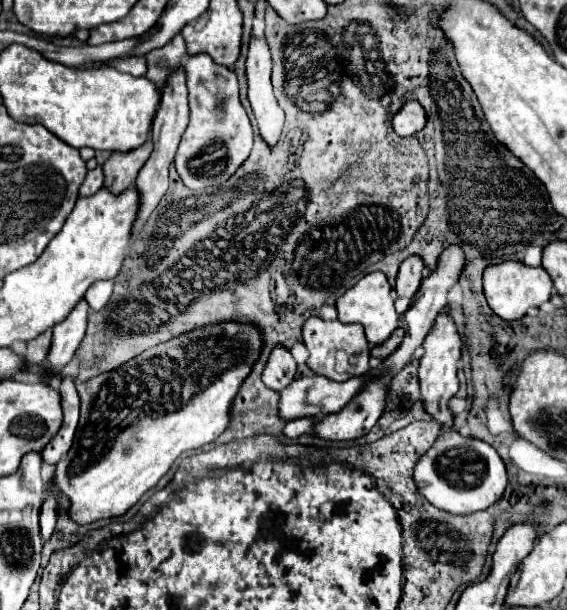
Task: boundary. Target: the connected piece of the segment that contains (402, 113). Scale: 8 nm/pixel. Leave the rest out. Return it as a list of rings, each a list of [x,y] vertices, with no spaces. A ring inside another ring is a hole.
[[[408,101],[392,119],[392,127],[400,137],[410,137],[422,131],[426,125],[426,113],[418,101]]]

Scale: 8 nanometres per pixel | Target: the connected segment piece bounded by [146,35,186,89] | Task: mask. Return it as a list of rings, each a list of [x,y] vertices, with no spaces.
[[[176,35],[176,39],[172,43],[168,43],[162,49],[150,51],[146,55],[146,61],[148,61],[148,73],[146,73],[146,77],[150,81],[154,81],[162,89],[164,83],[166,83],[166,79],[170,77],[170,71],[174,71],[180,65],[180,61],[182,61],[184,55],[186,55],[184,39],[182,39],[182,35]]]

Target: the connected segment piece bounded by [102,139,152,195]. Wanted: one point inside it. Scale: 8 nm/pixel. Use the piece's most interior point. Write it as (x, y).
(120, 171)

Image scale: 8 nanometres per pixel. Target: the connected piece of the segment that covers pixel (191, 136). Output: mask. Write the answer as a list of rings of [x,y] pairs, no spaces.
[[[192,55],[186,63],[190,93],[190,123],[178,145],[174,167],[192,191],[222,187],[248,159],[252,149],[252,125],[238,99],[238,79],[230,67],[216,65],[210,55]]]

